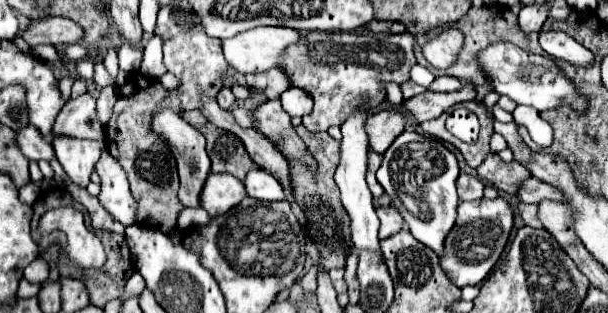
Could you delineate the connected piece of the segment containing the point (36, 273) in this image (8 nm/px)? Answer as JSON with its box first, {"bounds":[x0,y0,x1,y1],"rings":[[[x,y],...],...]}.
{"bounds":[23,257,49,283],"rings":[[[37,257],[33,263],[29,263],[23,271],[23,277],[29,283],[43,283],[47,279],[47,275],[49,275],[49,265],[41,257]]]}

